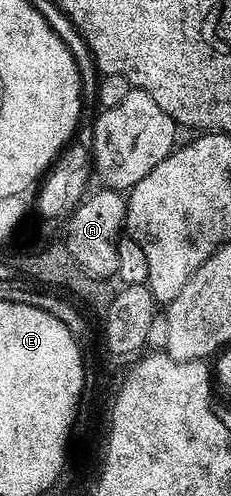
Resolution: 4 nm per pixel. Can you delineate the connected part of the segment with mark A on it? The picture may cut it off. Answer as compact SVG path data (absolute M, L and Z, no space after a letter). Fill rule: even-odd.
M100 187L97 190L97 193L89 192L67 216L66 224L68 226L64 229L64 241L68 244L68 253L76 260L77 267L85 269L90 275L89 278L112 279L116 277L116 268L118 267L118 247L116 245L120 242L126 229L124 216L128 207L123 192L107 187Z

